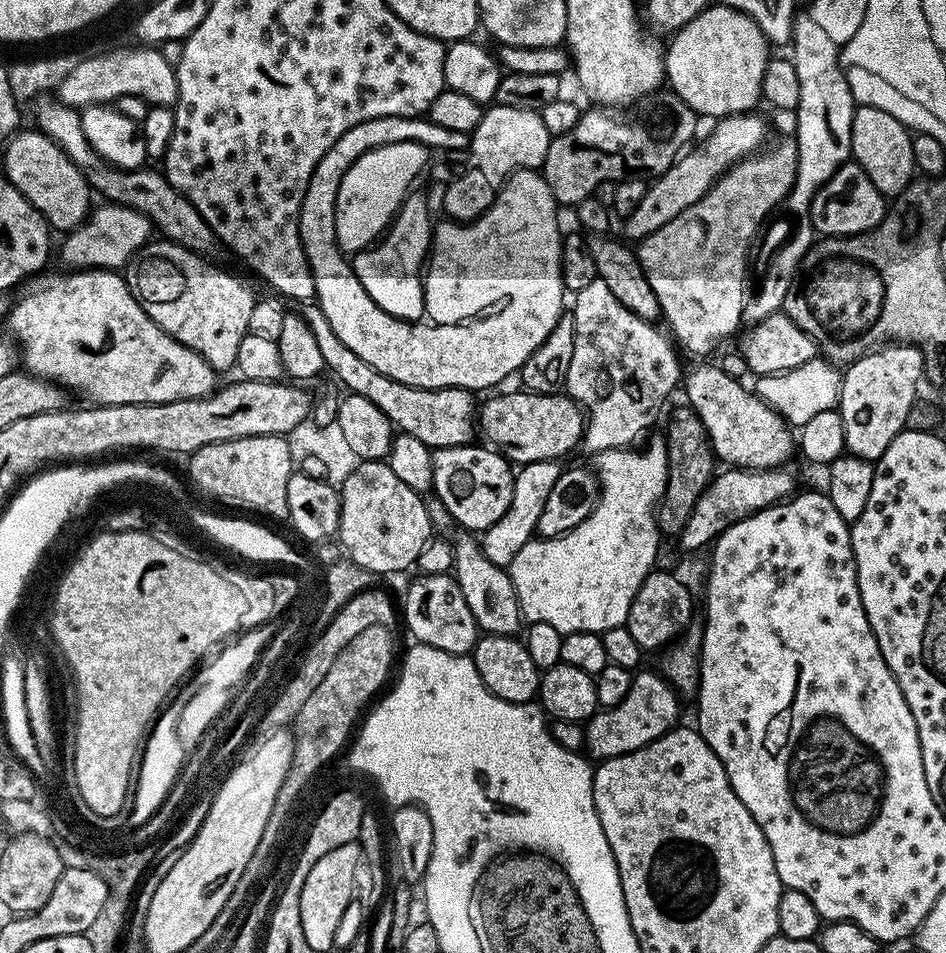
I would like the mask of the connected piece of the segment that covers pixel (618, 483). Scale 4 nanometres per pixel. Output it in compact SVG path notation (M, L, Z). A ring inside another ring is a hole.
M663 437L654 439L644 450L638 449L639 448L612 448L609 451L597 453L593 457L594 462L592 462L592 466L597 475L597 479L600 481L601 490L594 510L581 524L574 526L566 534L528 540L526 546L522 546L522 550L518 550L518 554L514 554L512 563L507 565L508 573L514 582L514 590L520 603L520 615L528 624L546 622L546 626L554 626L554 630L558 630L562 634L569 632L599 632L602 634L611 628L622 628L627 625L630 606L634 602L634 598L638 594L642 582L657 567L656 555L660 552L662 533L656 523L655 510L664 494L666 478L668 477L668 445Z

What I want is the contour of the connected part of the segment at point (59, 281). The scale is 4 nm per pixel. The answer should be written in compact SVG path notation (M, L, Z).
M89 268L87 270L68 270L65 276L39 277L40 285L32 288L17 304L13 303L6 313L8 328L12 331L11 339L18 345L22 353L22 364L33 376L39 376L42 380L50 380L53 384L60 385L65 390L73 388L84 396L89 396L89 401L97 405L102 404L165 404L171 400L189 400L199 396L209 396L218 387L218 373L211 368L194 350L179 344L173 336L166 334L154 321L142 310L142 306L134 298L134 294L128 288L128 281L119 271L106 268Z

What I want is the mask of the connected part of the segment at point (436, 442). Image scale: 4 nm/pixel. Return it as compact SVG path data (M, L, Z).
M304 302L299 305L298 315L310 326L318 347L322 353L322 362L325 369L333 372L342 383L348 387L347 391L353 396L367 398L374 402L382 414L392 424L393 429L399 430L403 435L418 439L430 449L449 448L450 446L466 445L471 443L476 435L476 413L478 410L475 396L467 388L419 388L398 382L382 370L374 370L370 362L365 362L334 334L326 314L322 314L319 304Z

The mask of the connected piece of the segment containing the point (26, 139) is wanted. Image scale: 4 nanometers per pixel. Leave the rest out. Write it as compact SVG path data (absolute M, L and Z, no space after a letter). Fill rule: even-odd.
M39 130L17 131L3 145L3 175L14 187L40 211L48 221L49 229L67 234L88 217L90 203L88 179L81 174L74 161L60 149L49 136Z

